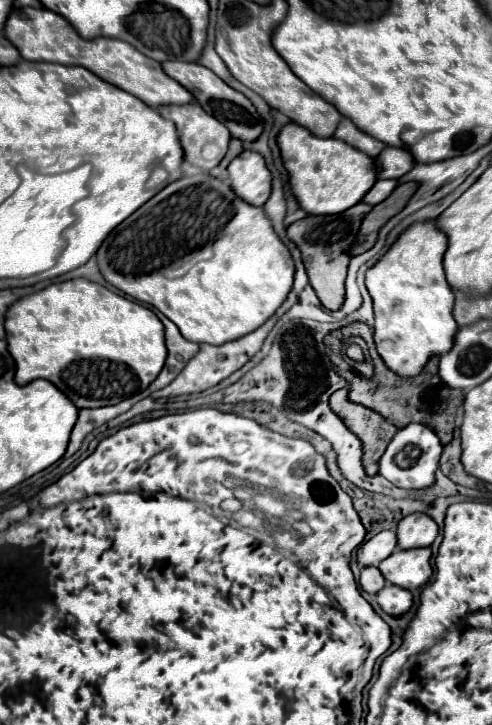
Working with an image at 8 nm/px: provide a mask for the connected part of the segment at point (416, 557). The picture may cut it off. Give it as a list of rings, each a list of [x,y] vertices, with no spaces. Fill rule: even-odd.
[[[408,549],[408,551],[394,551],[386,557],[378,569],[382,571],[384,579],[396,587],[406,591],[416,591],[428,583],[432,575],[430,567],[430,549]]]

